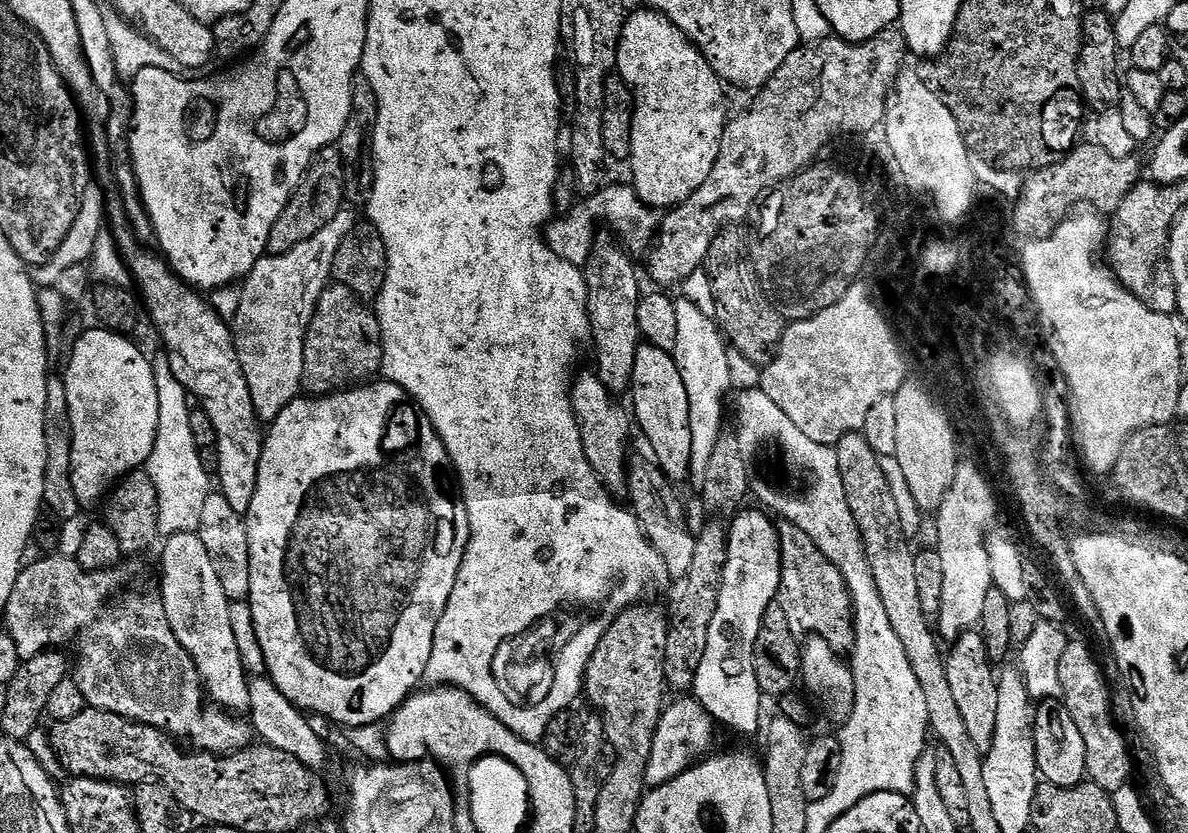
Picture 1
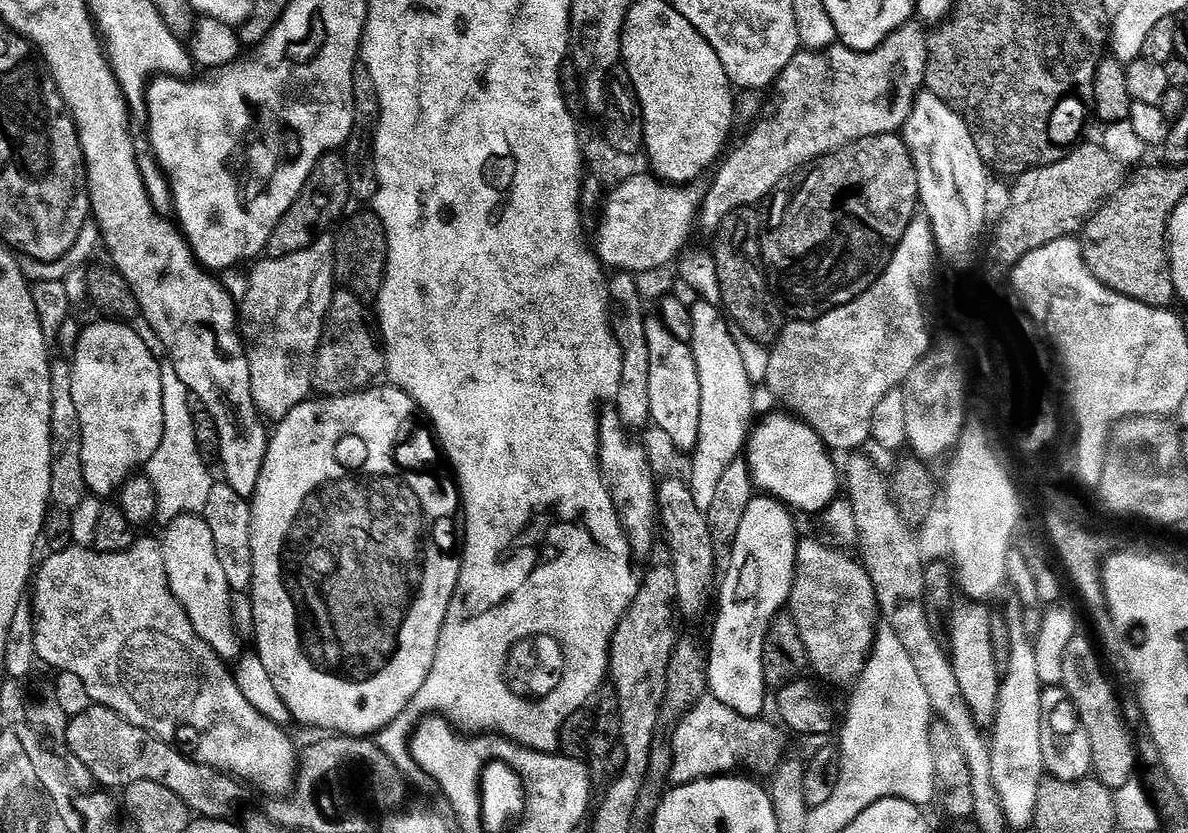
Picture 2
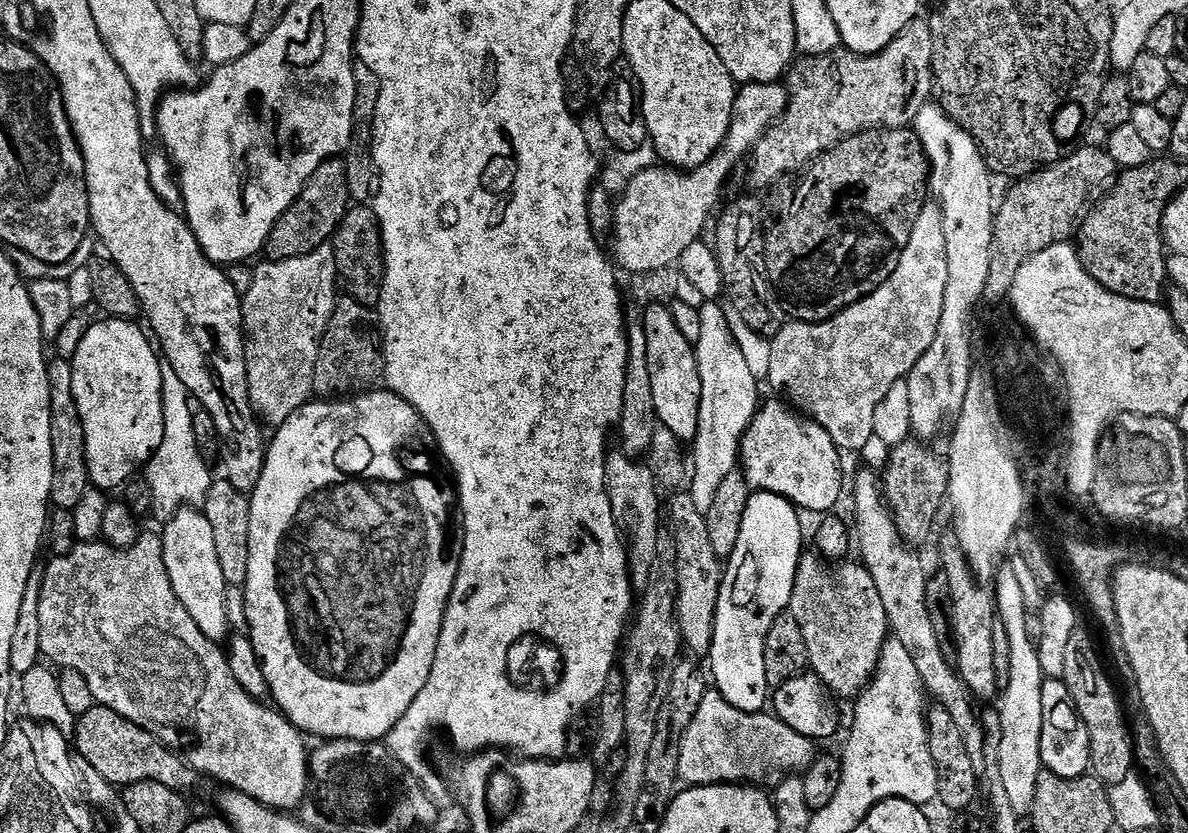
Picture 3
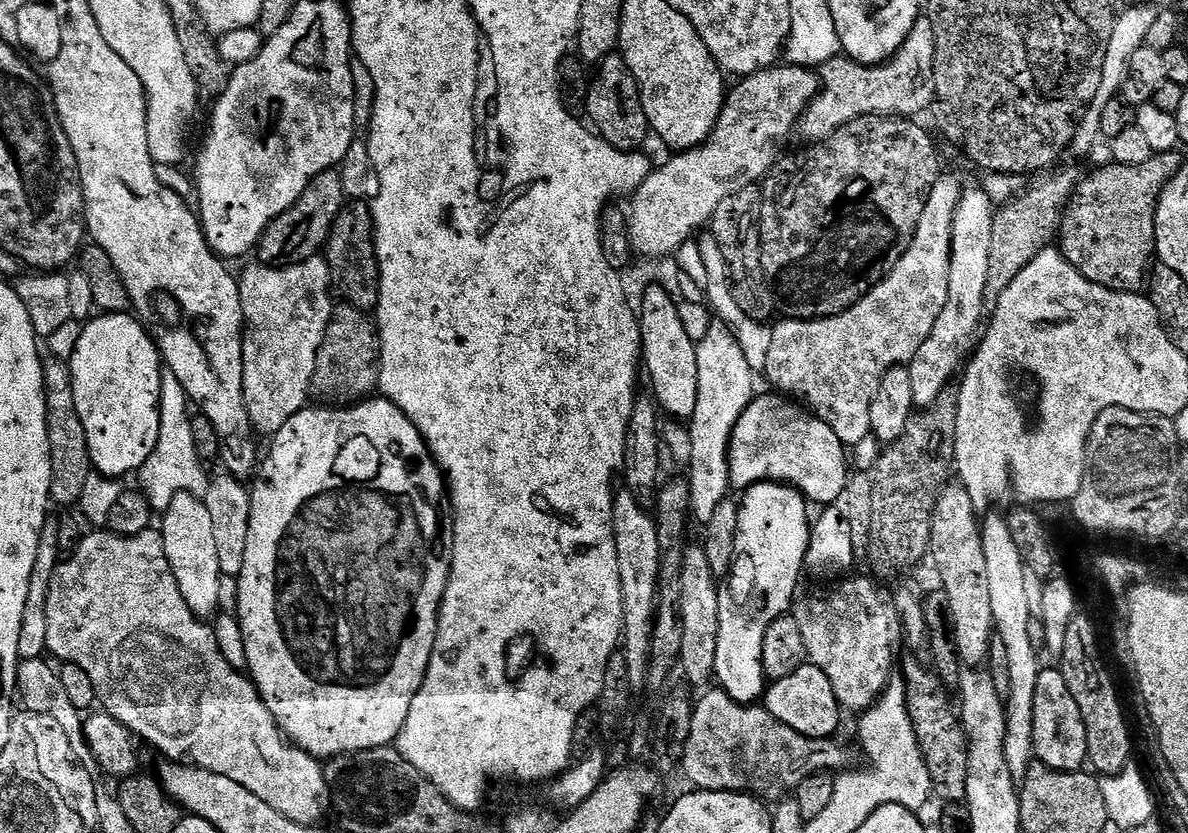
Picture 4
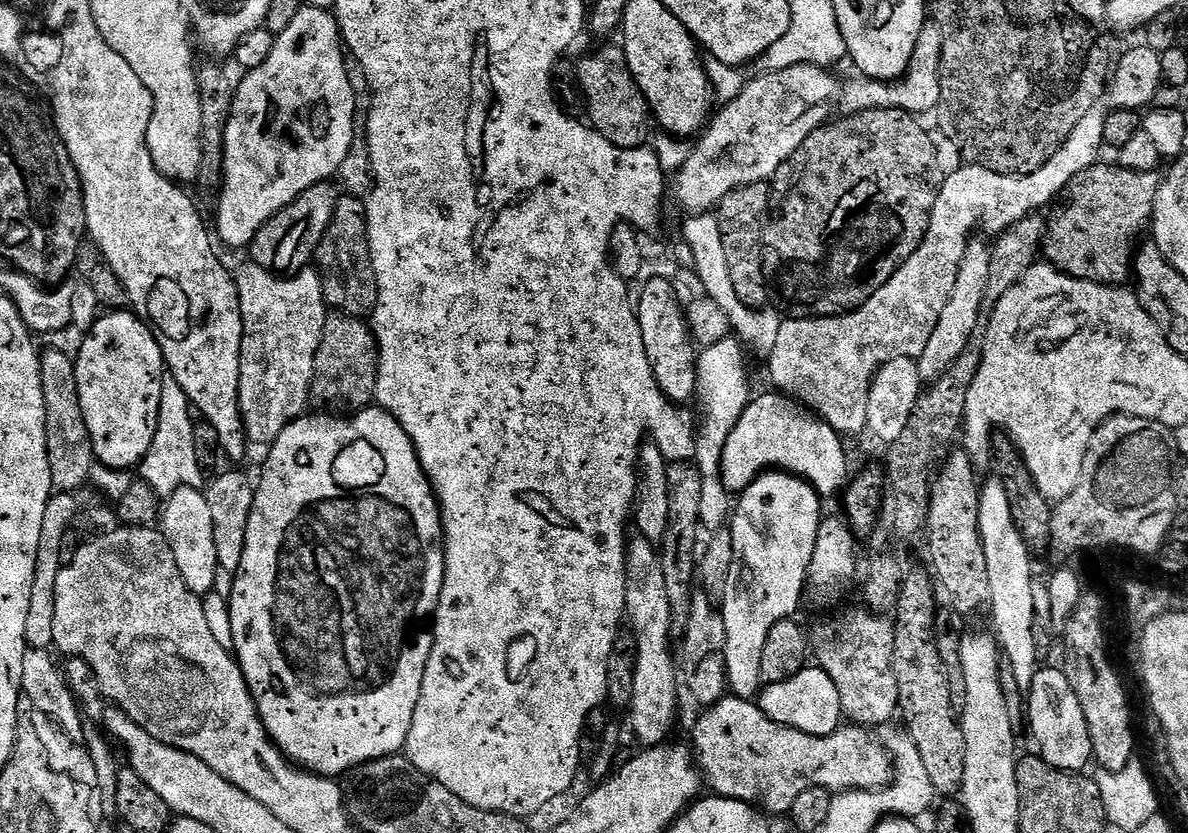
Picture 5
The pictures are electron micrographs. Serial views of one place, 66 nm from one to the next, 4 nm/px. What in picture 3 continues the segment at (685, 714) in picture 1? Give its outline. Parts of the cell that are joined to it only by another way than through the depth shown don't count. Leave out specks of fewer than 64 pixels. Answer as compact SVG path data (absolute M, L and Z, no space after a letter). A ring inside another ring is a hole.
M708 690L702 698L679 746L677 774L688 786L743 784L775 790L788 777L803 773L818 755L817 741L796 733L775 714L743 712L715 690Z

